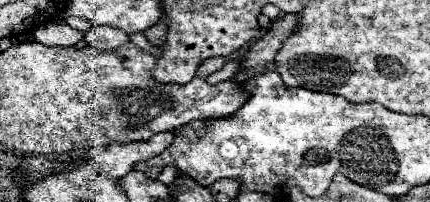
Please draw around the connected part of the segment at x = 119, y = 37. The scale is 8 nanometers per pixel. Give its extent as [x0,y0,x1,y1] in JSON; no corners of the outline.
[85,26,129,50]

